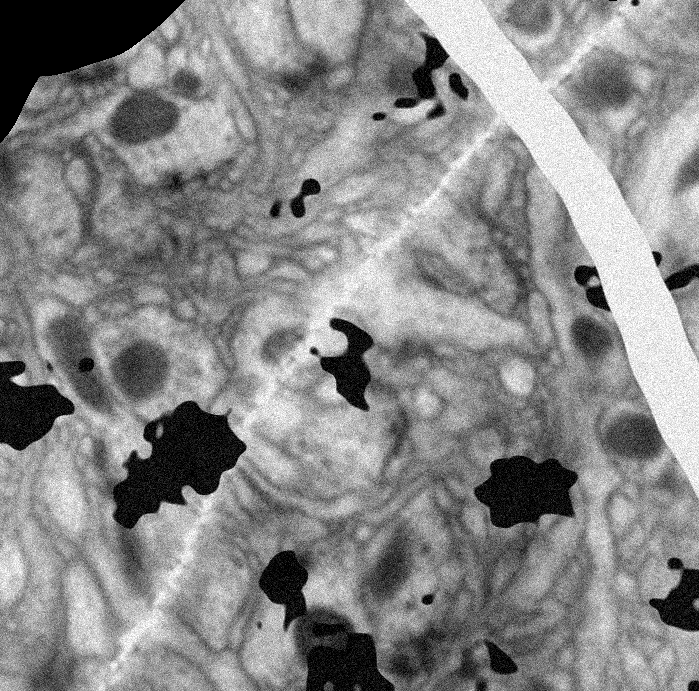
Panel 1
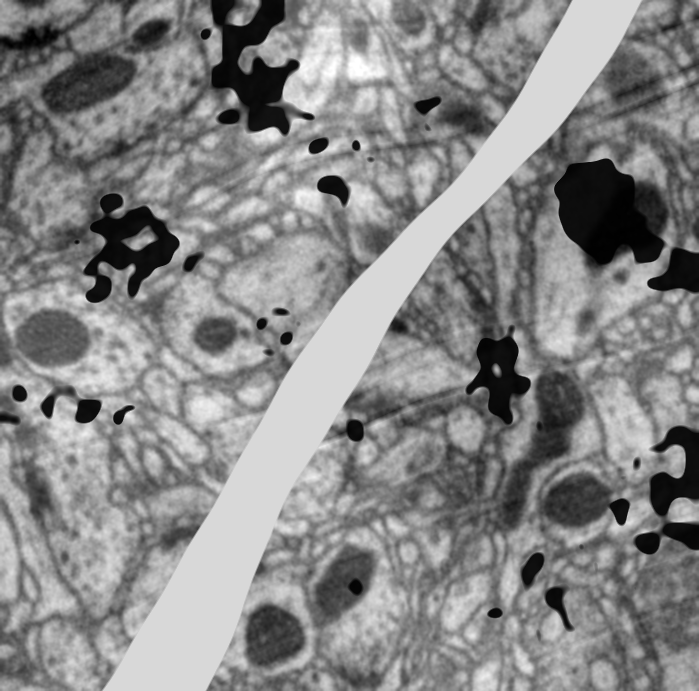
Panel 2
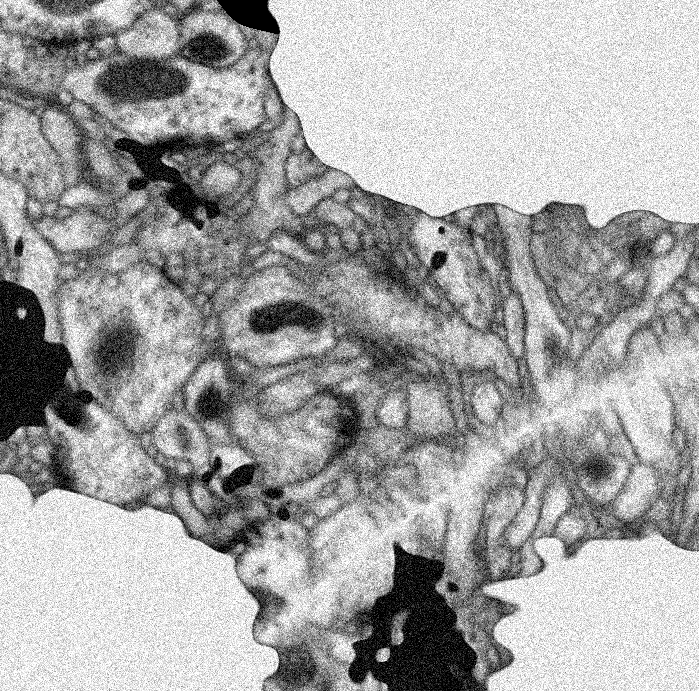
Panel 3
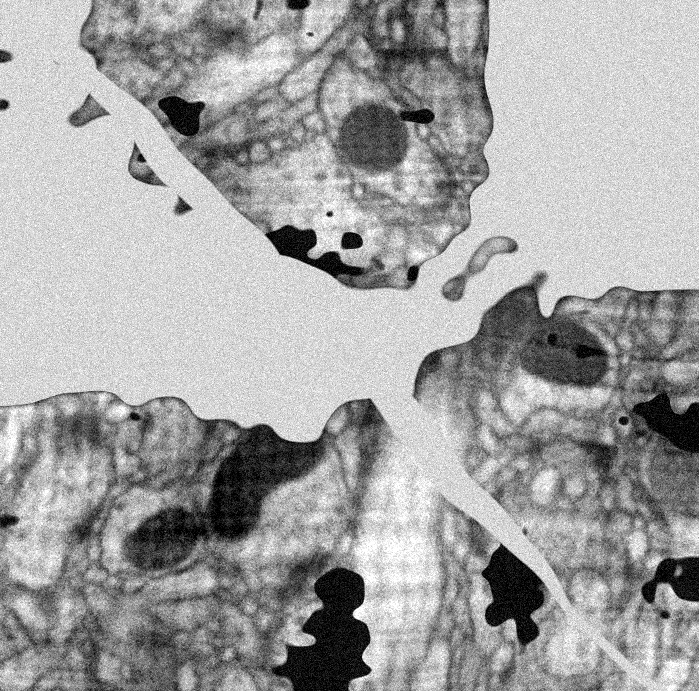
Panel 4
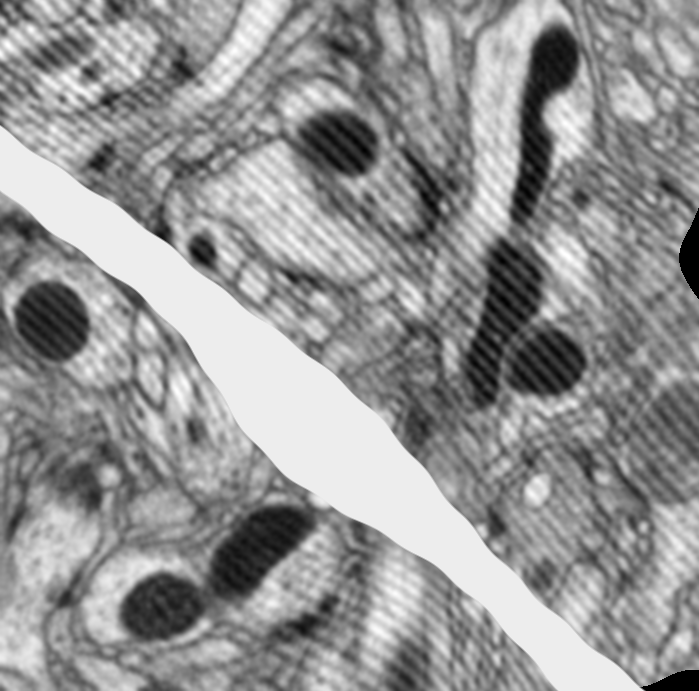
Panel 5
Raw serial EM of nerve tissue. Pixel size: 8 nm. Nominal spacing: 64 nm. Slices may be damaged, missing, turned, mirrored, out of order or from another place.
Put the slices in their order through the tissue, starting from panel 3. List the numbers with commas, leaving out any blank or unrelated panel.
3, 1, 2, 5, 4

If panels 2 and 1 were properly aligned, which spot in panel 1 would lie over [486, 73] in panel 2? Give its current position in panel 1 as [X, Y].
[630, 36]

